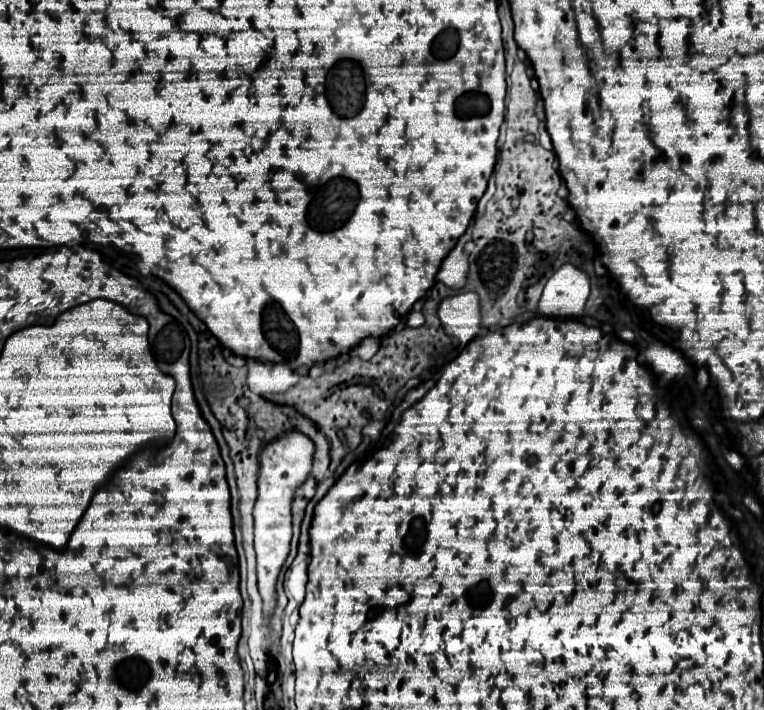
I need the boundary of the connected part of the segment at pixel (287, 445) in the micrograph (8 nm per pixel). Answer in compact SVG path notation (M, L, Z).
M289 432L279 440L265 446L259 454L259 498L255 502L255 552L257 552L257 576L259 592L263 598L263 610L269 616L275 608L275 584L279 570L289 554L291 542L291 500L299 484L303 484L311 472L315 446L301 432Z

